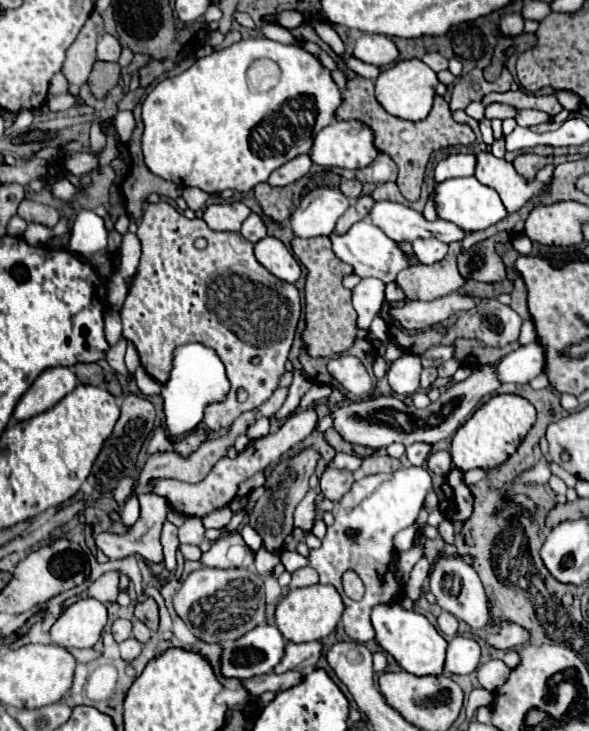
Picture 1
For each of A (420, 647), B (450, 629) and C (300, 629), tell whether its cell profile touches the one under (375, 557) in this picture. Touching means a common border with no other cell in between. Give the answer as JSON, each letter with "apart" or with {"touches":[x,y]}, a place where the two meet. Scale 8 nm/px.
{"A":{"touches":[371,612]},"B":"apart","C":{"touches":[339,595]}}

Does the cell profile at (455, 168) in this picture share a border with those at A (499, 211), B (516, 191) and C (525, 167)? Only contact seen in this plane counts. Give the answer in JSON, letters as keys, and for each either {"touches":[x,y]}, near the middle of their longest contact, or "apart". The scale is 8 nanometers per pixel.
{"A":{"touches":[454,177]},"B":{"touches":[475,164]},"C":"apart"}

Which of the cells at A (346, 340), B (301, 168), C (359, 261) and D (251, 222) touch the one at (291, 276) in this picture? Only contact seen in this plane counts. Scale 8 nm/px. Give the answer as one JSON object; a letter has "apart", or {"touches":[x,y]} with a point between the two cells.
{"A":{"touches":[295,256]},"B":"apart","C":"apart","D":{"touches":[259,240]}}

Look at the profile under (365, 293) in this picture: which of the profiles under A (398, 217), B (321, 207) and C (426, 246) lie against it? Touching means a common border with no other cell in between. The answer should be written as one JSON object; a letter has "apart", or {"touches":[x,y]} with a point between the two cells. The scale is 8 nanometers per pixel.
{"A":"apart","B":"apart","C":"apart"}

